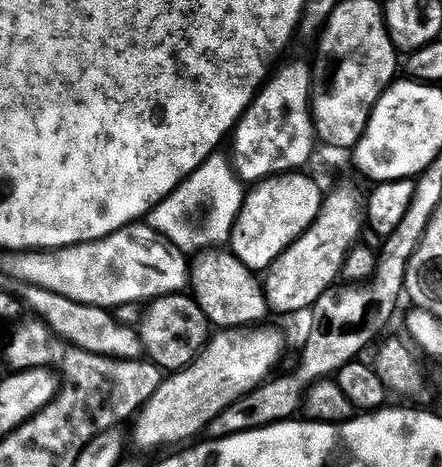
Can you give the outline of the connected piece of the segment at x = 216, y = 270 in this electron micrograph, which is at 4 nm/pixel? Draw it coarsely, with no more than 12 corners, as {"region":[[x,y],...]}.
{"region":[[223,247],[200,252],[189,289],[220,330],[269,314],[260,278]]}

